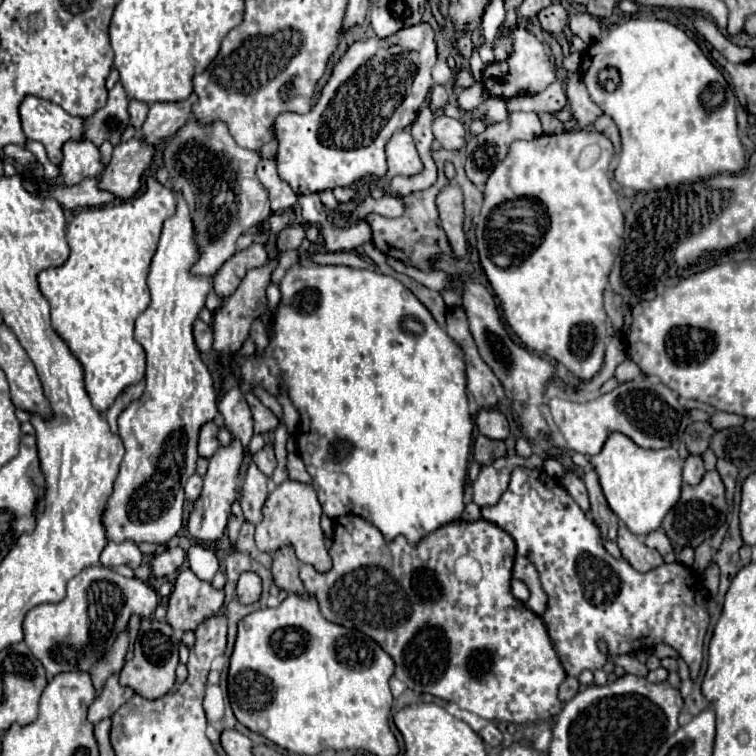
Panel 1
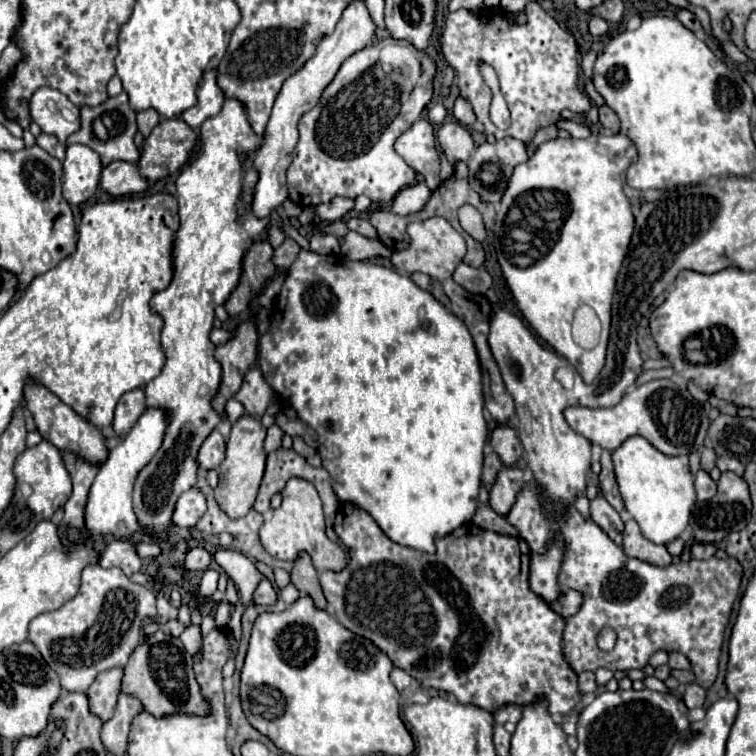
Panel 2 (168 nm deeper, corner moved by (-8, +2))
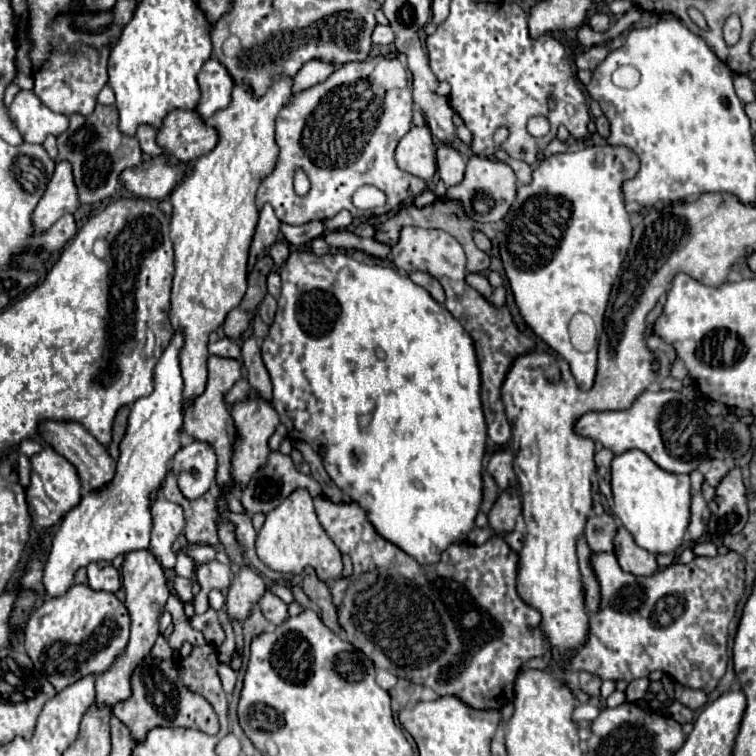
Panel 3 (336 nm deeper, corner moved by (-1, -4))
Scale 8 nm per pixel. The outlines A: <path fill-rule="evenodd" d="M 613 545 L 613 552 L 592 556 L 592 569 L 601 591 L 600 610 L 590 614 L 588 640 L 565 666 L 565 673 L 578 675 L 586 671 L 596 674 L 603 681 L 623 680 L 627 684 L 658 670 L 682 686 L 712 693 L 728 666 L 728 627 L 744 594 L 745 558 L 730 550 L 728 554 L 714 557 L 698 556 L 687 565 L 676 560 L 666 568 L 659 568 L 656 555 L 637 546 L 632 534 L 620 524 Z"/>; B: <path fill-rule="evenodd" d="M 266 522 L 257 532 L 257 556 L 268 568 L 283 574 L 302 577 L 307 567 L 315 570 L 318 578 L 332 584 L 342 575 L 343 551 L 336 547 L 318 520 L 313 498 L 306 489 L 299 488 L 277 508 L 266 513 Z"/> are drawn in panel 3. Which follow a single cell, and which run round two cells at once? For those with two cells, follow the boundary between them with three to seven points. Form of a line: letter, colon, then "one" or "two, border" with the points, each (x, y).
A: two, border (613, 552), (619, 565), (630, 573), (647, 575), (659, 568)
B: one

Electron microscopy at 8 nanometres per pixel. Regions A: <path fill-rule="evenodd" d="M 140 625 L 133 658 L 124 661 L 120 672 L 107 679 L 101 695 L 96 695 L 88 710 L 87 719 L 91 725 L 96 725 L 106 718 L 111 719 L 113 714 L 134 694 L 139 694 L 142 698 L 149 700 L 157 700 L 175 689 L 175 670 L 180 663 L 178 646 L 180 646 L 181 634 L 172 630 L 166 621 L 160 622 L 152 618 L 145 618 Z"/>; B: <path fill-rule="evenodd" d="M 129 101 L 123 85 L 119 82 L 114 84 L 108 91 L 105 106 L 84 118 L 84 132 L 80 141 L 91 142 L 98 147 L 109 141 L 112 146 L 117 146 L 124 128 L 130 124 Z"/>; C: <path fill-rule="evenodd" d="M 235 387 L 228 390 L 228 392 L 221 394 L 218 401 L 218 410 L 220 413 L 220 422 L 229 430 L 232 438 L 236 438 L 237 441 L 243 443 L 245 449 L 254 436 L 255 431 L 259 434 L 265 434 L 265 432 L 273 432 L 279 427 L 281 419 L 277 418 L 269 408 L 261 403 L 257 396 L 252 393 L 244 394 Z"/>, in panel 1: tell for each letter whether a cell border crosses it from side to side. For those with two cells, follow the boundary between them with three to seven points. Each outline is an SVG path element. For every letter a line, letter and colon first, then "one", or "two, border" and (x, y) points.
A: two, border (118, 673), (118, 681), (122, 685), (130, 687), (136, 693)
B: one
C: two, border (244, 394), (250, 412), (256, 430)

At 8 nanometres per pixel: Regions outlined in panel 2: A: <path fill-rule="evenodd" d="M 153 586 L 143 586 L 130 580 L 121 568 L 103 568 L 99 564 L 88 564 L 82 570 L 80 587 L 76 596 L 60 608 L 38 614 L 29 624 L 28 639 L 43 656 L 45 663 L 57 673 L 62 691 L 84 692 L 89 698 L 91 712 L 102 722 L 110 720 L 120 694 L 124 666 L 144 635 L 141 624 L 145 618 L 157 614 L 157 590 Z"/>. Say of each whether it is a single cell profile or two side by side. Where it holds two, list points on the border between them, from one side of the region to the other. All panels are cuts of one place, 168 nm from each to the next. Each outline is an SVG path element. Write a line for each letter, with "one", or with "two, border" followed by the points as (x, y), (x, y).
A: two, border (123, 667), (116, 666), (101, 671), (88, 685), (86, 692)

